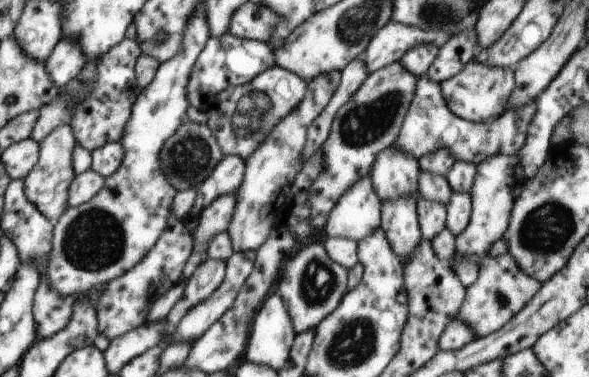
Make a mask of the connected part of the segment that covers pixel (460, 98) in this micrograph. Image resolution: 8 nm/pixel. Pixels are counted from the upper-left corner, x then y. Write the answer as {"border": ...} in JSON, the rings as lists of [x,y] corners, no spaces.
{"border":[[[474,58],[456,76],[439,85],[448,108],[456,116],[475,123],[487,123],[506,112],[515,87],[515,76],[511,68],[488,66]]]}

